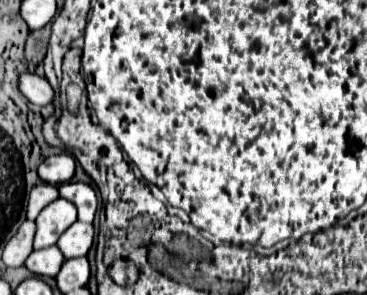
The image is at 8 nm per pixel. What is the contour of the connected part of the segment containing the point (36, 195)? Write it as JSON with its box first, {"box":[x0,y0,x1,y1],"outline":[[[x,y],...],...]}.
{"box":[26,185,59,221],"outline":[[[37,185],[33,191],[29,193],[26,207],[26,219],[36,221],[37,215],[41,213],[43,207],[47,207],[51,201],[55,201],[59,197],[59,191],[55,185]]]}

